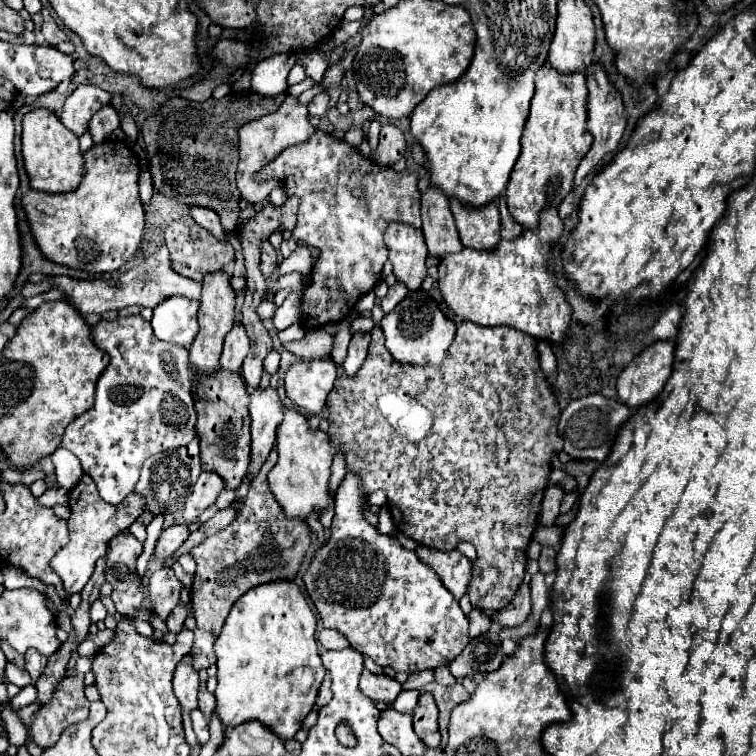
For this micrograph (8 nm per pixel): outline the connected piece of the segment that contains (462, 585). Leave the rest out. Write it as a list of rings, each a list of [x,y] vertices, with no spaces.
[[[424,545],[416,547],[416,555],[438,573],[444,587],[458,601],[466,595],[466,587],[472,579],[472,561],[466,555],[460,551],[436,551]]]

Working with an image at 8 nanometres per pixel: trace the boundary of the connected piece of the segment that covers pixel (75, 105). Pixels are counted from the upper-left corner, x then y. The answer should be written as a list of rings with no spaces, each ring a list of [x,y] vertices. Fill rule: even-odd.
[[[78,85],[74,93],[66,99],[60,121],[76,135],[82,135],[88,129],[88,121],[92,119],[92,115],[100,107],[108,105],[110,99],[112,95],[96,85]]]

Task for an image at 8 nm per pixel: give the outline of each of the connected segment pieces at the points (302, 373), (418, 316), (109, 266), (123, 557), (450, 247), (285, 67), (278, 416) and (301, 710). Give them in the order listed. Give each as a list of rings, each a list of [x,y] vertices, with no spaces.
[[[314,359],[288,367],[284,387],[288,399],[308,413],[320,413],[326,405],[328,393],[334,389],[336,365],[334,361]]]
[[[428,295],[406,297],[392,313],[384,315],[380,327],[384,331],[388,351],[402,365],[442,363],[448,357],[450,343],[456,335],[456,323],[446,319],[446,315],[438,309],[438,303]]]
[[[104,141],[84,153],[86,175],[70,193],[46,193],[30,189],[22,195],[30,229],[44,257],[54,263],[110,273],[120,269],[140,247],[144,235],[144,205],[138,195],[138,157],[124,141]]]
[[[120,533],[110,541],[106,579],[114,587],[112,601],[122,615],[138,615],[146,601],[144,585],[136,573],[136,559],[140,553],[142,543],[130,533]]]
[[[428,189],[426,193],[422,193],[422,221],[422,233],[432,257],[442,257],[464,249],[448,197],[444,197],[440,191]]]
[[[280,53],[260,59],[252,67],[252,89],[264,97],[276,97],[288,89],[288,73],[296,63],[296,53]]]
[[[274,387],[254,389],[250,393],[250,417],[252,417],[252,463],[250,463],[248,477],[236,489],[238,499],[242,499],[246,495],[250,479],[262,467],[262,463],[266,461],[268,453],[274,447],[276,427],[284,419],[284,405],[280,401],[278,389],[274,389]]]
[[[290,579],[262,583],[246,591],[234,605],[224,621],[224,627],[214,643],[218,655],[218,687],[214,691],[218,705],[216,711],[224,727],[258,719],[268,725],[282,739],[292,739],[300,729],[304,717],[312,711],[318,687],[326,675],[318,645],[316,645],[316,615],[310,609],[300,587]]]

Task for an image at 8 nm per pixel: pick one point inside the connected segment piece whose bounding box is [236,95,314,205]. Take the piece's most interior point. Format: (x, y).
(260, 140)

